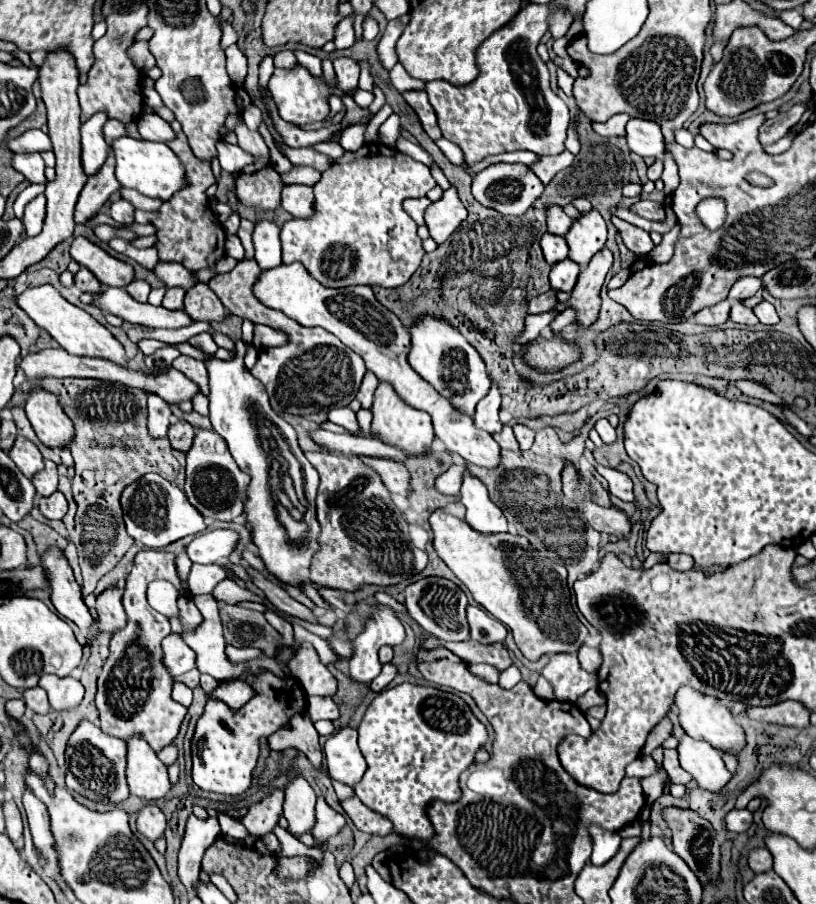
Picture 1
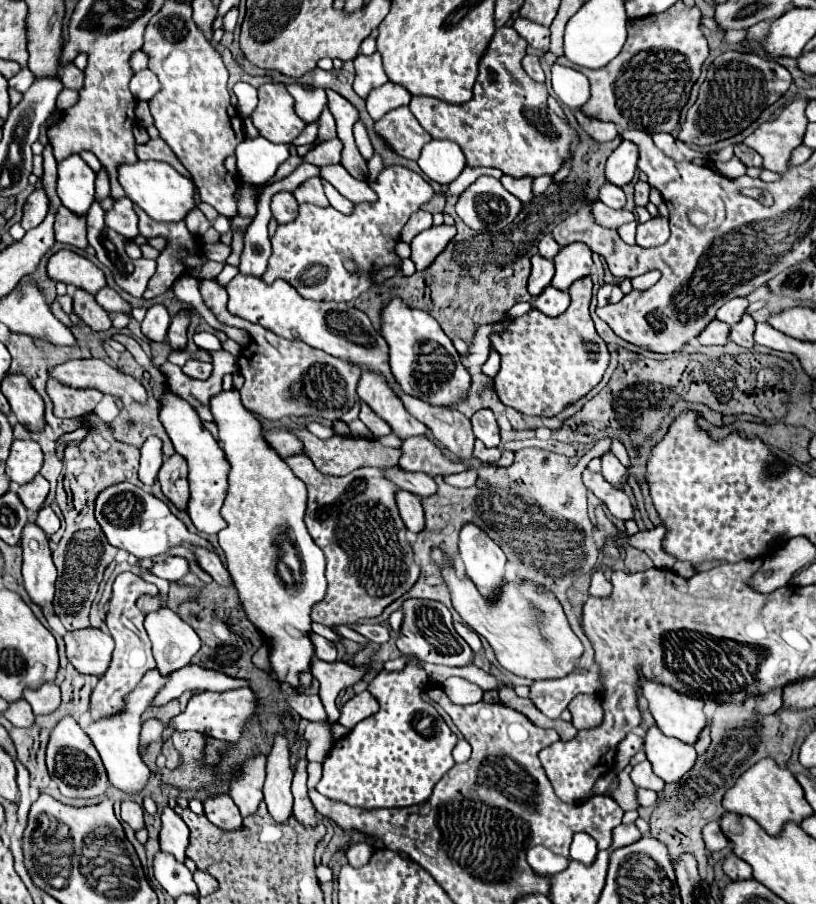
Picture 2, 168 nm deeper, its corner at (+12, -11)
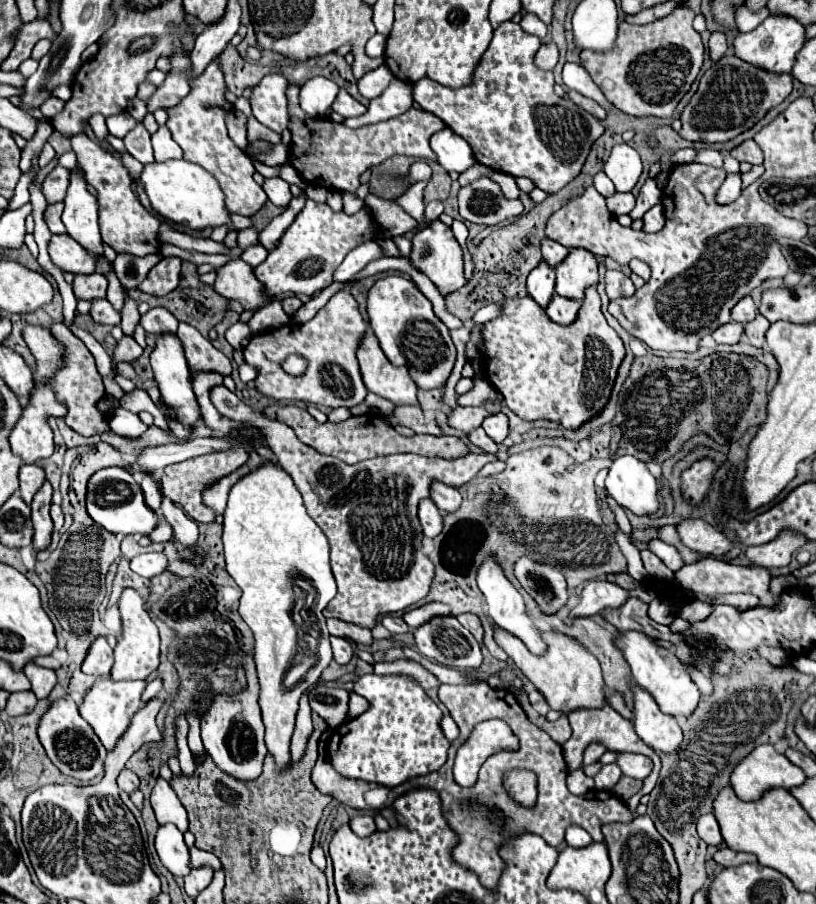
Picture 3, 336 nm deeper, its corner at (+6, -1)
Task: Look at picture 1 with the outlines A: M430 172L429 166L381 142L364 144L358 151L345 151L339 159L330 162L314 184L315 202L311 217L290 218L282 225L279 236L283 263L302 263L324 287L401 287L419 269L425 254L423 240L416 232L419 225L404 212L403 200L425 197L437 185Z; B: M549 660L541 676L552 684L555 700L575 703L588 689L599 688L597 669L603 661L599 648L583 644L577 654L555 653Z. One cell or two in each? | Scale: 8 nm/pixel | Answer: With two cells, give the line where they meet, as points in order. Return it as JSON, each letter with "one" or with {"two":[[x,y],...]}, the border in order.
{"A":"one","B":{"two":[[577,654],[579,664],[589,672],[596,674]]}}

